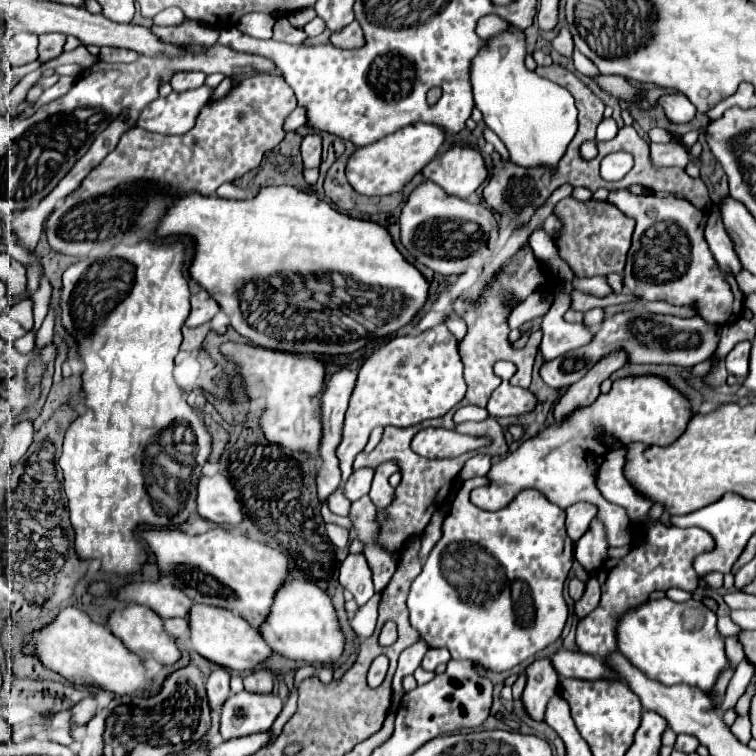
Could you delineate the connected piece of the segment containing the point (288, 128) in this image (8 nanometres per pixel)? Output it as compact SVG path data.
M297 108L295 112L291 112L291 116L285 118L285 124L283 124L283 130L285 132L295 132L297 128L301 128L305 122L305 110L303 108Z

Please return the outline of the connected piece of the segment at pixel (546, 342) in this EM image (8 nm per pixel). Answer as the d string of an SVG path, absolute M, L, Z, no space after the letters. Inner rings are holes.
M559 294L541 322L543 340L539 352L545 362L563 356L573 348L579 348L579 344L589 342L589 336L593 336L593 332L583 324L569 324L563 320L564 305L571 305L569 294Z

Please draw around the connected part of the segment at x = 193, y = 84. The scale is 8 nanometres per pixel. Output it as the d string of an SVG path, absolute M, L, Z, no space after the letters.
M177 72L171 78L171 86L173 86L175 92L193 90L193 88L199 88L203 84L205 84L205 74L203 72Z

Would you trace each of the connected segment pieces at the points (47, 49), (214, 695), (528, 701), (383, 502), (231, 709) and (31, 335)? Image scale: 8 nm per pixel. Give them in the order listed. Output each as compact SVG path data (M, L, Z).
M41 34L39 36L39 60L47 62L51 58L57 58L63 52L65 34Z
M219 666L217 670L213 670L207 678L207 696L209 696L209 704L211 708L215 708L217 704L223 704L223 700L229 696L229 670Z
M537 660L527 668L527 686L523 690L521 702L533 720L545 718L547 702L557 694L557 684L559 676L553 672L549 660Z
M385 462L375 468L375 478L373 478L369 498L373 500L373 504L377 508L387 508L387 504L391 504L395 500L395 490L389 486L389 476L393 472L397 472L395 462Z
M237 692L231 694L221 712L221 736L225 740L235 736L249 736L255 732L269 730L283 708L279 694L255 694L255 692Z
M27 332L23 338L19 338L13 346L17 352L31 352L33 350L33 342L35 342L35 332Z

